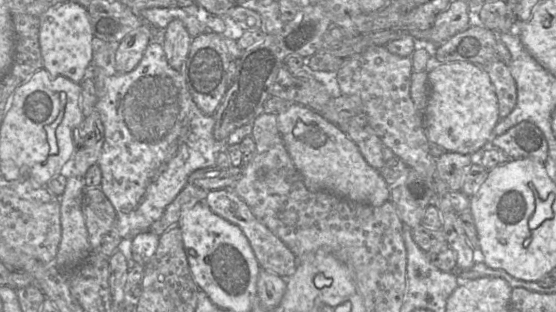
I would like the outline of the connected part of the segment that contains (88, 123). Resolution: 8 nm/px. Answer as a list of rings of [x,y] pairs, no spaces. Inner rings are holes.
[[[94,110],[74,130],[76,150],[68,165],[72,175],[84,178],[88,169],[98,163],[104,144],[104,126]]]

